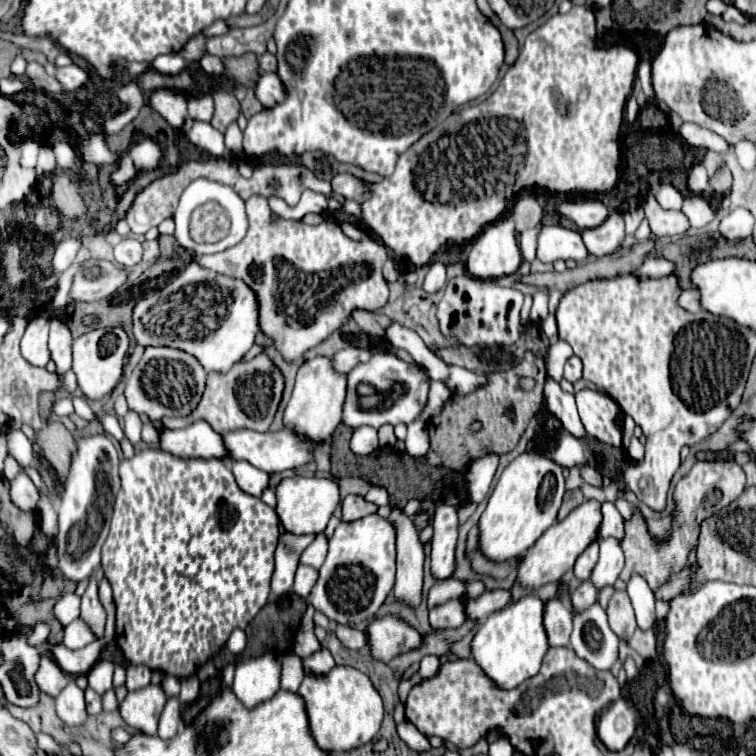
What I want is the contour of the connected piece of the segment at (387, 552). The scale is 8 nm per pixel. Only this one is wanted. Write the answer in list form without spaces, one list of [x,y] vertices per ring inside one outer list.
[[[369,515],[353,523],[341,521],[329,539],[329,553],[319,569],[319,581],[309,603],[339,625],[357,625],[371,619],[395,583],[395,533],[387,519]]]

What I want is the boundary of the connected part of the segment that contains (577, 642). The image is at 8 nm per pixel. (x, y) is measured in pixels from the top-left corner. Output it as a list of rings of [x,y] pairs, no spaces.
[[[591,605],[591,609],[575,613],[571,647],[581,659],[599,671],[611,669],[617,661],[617,645],[619,637],[611,631],[601,605]]]

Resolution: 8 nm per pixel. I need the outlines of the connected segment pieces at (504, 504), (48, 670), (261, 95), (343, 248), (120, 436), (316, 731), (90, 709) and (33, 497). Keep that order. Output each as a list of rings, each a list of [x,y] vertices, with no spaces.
[[[537,451],[521,453],[499,477],[495,491],[489,497],[487,509],[479,519],[481,551],[493,561],[507,561],[523,555],[557,521],[563,495],[563,467]]]
[[[43,655],[41,669],[37,671],[37,683],[41,685],[43,693],[57,697],[57,693],[61,693],[61,689],[65,689],[65,685],[69,683],[69,677],[61,671],[61,667],[51,657]]]
[[[261,73],[259,81],[255,83],[255,95],[265,107],[271,107],[277,101],[283,101],[285,91],[281,89],[281,81],[275,73]]]
[[[251,197],[249,201],[245,201],[245,205],[249,217],[249,231],[245,239],[233,249],[227,249],[225,253],[201,257],[199,263],[229,277],[241,277],[257,293],[257,299],[261,301],[261,331],[273,337],[275,347],[285,359],[299,359],[305,351],[321,343],[345,323],[353,309],[379,311],[387,303],[389,289],[381,269],[388,255],[383,243],[371,239],[368,235],[361,241],[353,241],[343,235],[341,227],[335,221],[323,221],[321,225],[305,225],[303,221],[291,221],[283,217],[271,219],[273,211],[265,197]]]
[[[115,415],[103,417],[101,423],[103,423],[105,433],[109,433],[113,439],[117,439],[117,441],[123,441],[123,439],[125,439],[125,433],[123,433],[123,429],[121,429],[121,425],[119,425],[119,421],[117,421]]]
[[[335,665],[325,677],[305,677],[299,691],[309,709],[309,725],[321,749],[349,751],[369,743],[383,721],[383,701],[367,675],[353,667]]]
[[[91,687],[85,689],[85,701],[87,701],[87,713],[99,713],[101,711],[101,695],[93,691]]]
[[[19,473],[13,481],[11,481],[11,499],[13,503],[23,509],[23,511],[35,511],[37,503],[41,499],[41,493],[37,489],[37,485],[29,479],[27,473]]]

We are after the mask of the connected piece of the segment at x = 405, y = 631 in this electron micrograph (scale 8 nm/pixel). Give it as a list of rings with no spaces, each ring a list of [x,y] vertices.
[[[397,615],[375,619],[367,629],[367,639],[375,659],[391,661],[399,653],[407,653],[423,645],[423,635]]]

